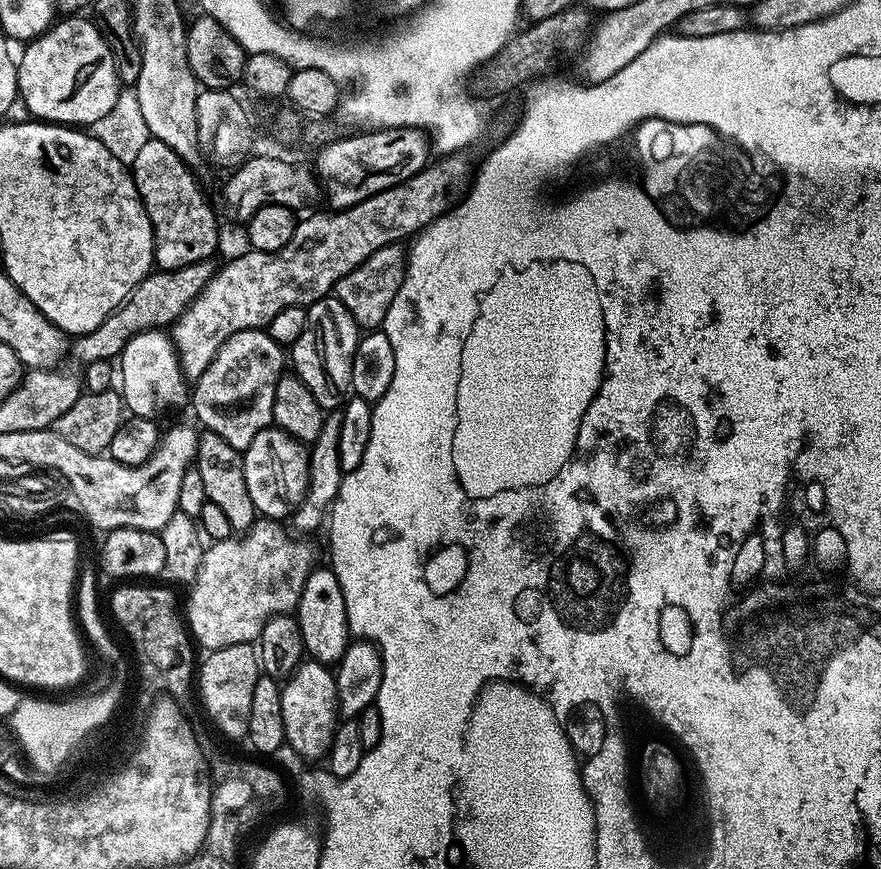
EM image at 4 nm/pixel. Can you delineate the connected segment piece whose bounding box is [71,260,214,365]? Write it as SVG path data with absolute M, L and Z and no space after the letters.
M212 260L194 262L190 266L182 266L173 272L153 271L118 305L111 314L94 331L85 336L77 336L71 341L72 352L85 365L98 362L99 359L112 360L119 357L120 352L135 335L156 329L167 329L188 307L188 303L200 293L214 271Z

